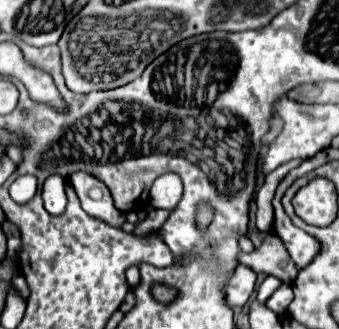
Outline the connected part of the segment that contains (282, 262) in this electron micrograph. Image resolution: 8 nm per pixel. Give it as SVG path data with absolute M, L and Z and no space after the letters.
M269 234L265 242L255 248L255 252L239 254L239 264L249 266L255 272L263 272L267 276L275 276L285 284L291 284L295 280L295 264L291 264L291 258L287 256L283 244L279 244L279 238Z

